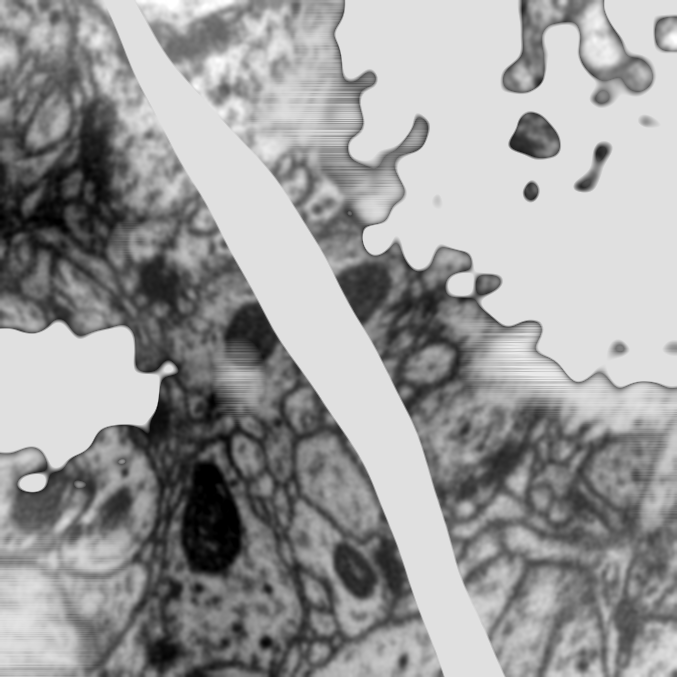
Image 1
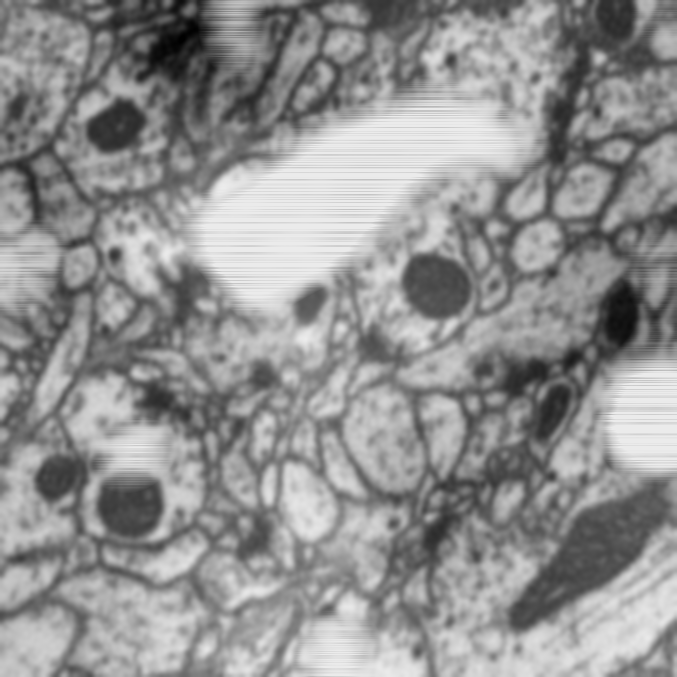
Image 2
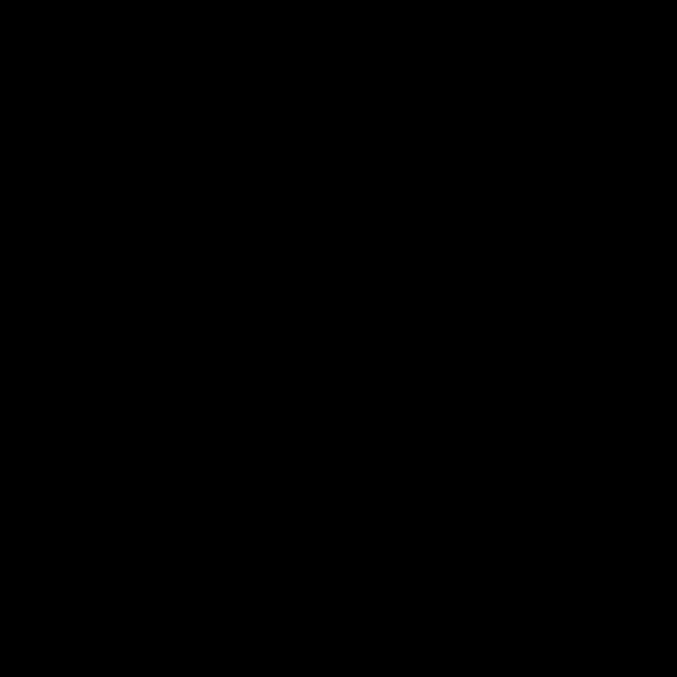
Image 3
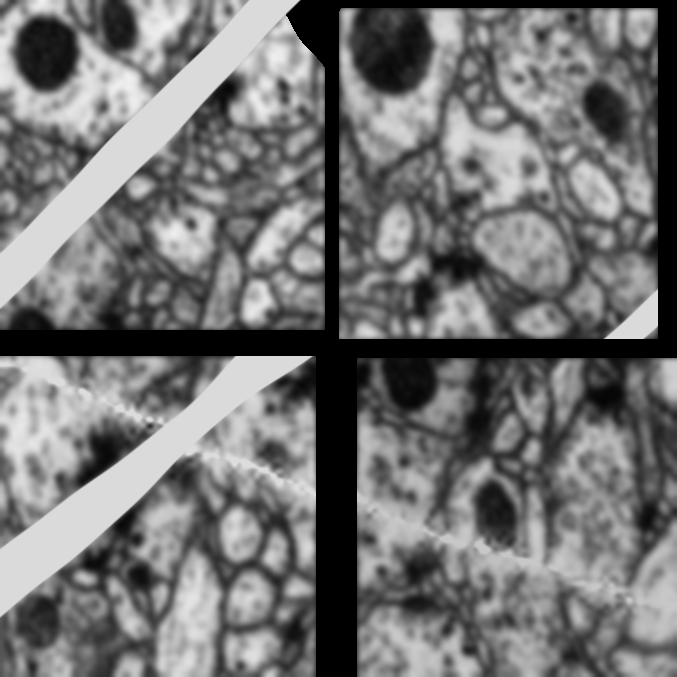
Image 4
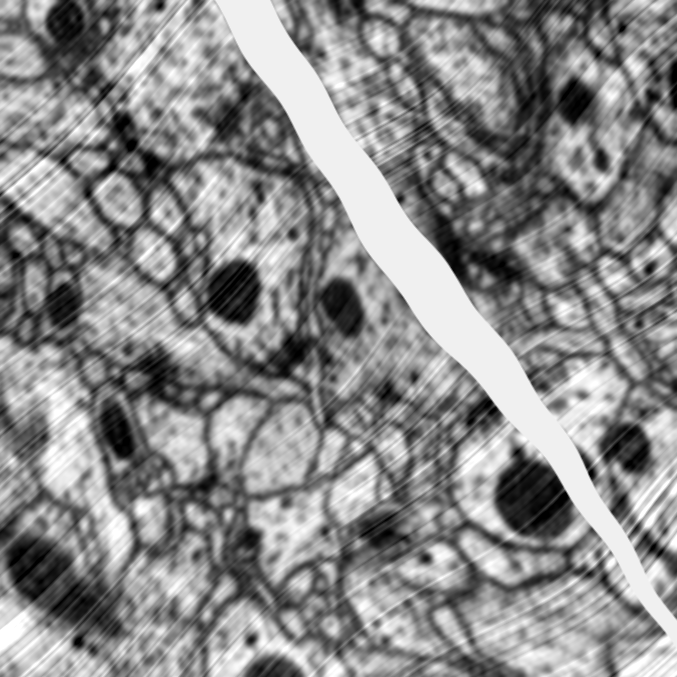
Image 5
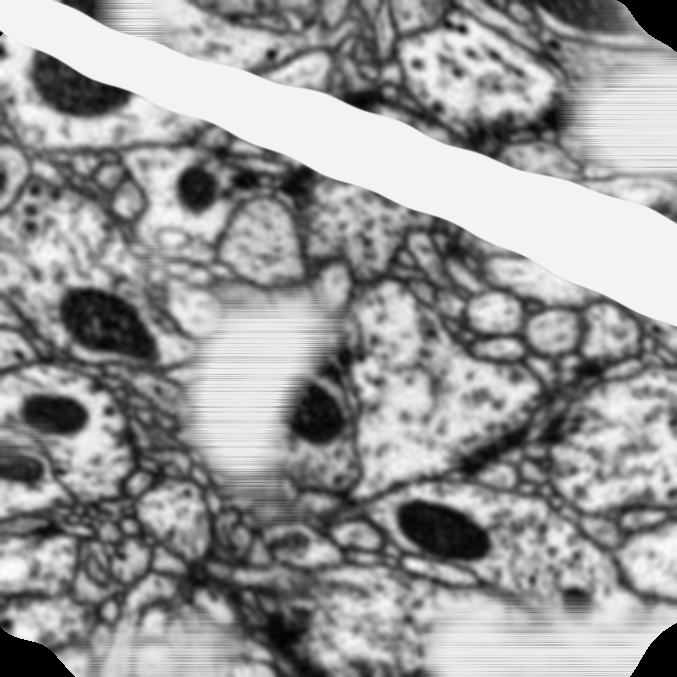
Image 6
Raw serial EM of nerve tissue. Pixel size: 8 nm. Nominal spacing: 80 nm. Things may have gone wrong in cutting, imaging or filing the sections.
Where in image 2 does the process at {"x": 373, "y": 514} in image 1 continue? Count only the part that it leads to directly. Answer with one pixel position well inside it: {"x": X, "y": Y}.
{"x": 381, "y": 431}

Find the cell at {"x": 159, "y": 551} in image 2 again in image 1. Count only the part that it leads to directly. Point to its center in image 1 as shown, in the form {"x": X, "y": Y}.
{"x": 105, "y": 604}

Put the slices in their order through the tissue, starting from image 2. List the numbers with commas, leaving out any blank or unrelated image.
2, 5, 4, 6, 1

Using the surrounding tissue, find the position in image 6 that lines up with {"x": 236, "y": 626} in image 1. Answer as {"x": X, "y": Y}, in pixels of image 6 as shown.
{"x": 26, "y": 239}

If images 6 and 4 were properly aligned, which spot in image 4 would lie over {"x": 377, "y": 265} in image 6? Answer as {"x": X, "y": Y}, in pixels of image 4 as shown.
{"x": 178, "y": 368}

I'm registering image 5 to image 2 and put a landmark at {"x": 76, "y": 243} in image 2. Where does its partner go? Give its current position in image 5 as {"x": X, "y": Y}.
{"x": 613, "y": 255}

